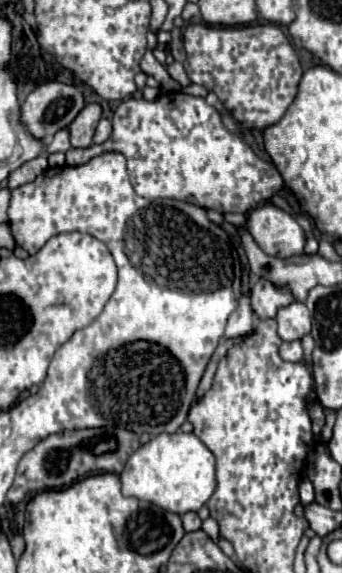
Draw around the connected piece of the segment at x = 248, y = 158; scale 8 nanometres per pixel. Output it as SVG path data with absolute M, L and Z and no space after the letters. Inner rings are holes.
M168 93L154 101L130 97L118 105L112 123L114 131L106 143L86 149L70 147L66 165L84 165L106 151L116 151L126 157L130 181L140 197L178 199L218 213L248 213L282 189L278 169L262 161L242 137L228 133L218 111L202 97L186 93L176 93L172 101Z

